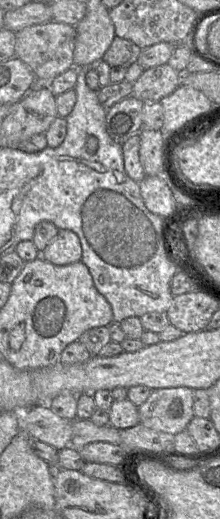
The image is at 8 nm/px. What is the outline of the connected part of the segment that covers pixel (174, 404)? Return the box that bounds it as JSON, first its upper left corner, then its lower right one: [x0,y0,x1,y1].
[138,386,194,435]

